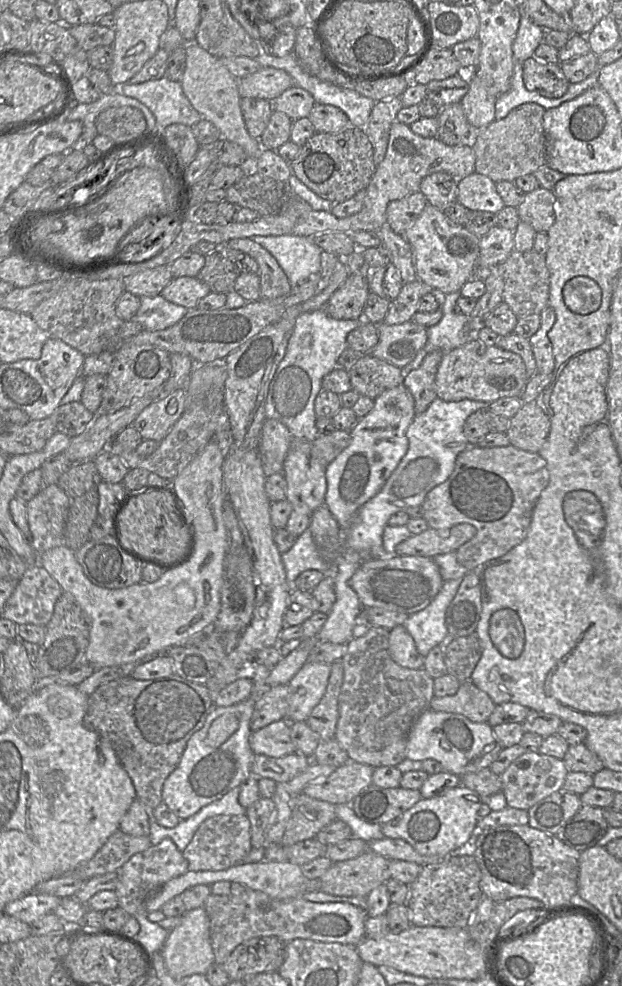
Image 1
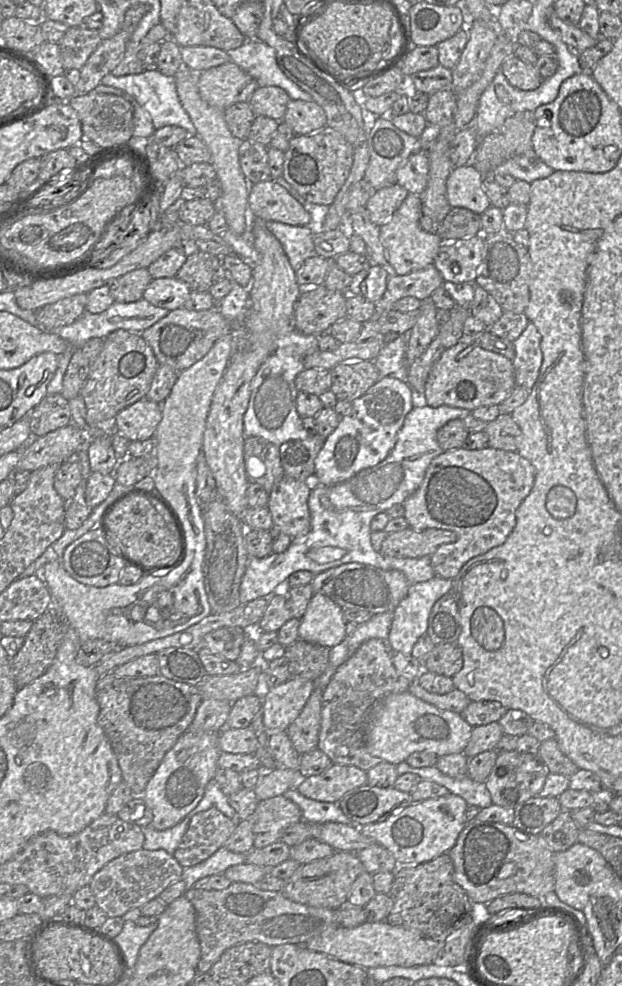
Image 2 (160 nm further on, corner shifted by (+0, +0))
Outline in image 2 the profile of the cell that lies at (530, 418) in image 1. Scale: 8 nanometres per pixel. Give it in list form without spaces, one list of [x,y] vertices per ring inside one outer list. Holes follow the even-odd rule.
[[[500,414],[487,423],[484,432],[488,436],[488,447],[517,452],[521,430],[510,414]]]

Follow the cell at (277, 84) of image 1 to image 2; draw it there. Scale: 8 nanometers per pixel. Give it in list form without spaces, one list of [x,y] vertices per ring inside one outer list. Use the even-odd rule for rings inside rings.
[[[233,62],[201,72],[198,80],[201,99],[208,105],[219,109],[225,109],[237,102],[248,102],[258,87],[257,81]]]

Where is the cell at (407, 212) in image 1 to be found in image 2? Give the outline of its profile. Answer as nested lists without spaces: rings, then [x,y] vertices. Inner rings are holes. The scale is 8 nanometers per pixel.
[[[398,184],[375,190],[369,198],[365,210],[370,220],[380,227],[390,220],[408,195],[409,192]]]

